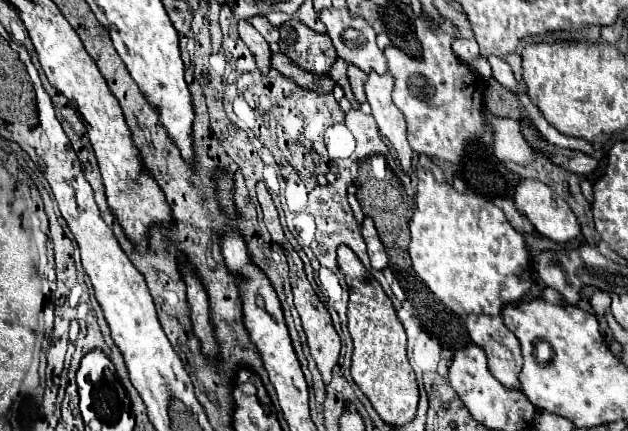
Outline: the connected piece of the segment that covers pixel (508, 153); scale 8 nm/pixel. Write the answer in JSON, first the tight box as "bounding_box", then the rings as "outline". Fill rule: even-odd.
{"bounding_box":[486,112,536,166],"outline":[[[490,112],[486,116],[494,128],[494,152],[496,152],[498,160],[502,160],[502,162],[510,160],[520,166],[528,166],[528,164],[536,162],[536,152],[524,142],[518,120],[498,118]]]}

